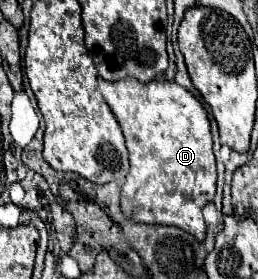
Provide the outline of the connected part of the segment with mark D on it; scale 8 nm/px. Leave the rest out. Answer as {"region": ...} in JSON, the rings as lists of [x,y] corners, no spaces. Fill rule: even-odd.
{"region":[[[98,80],[98,90],[122,126],[130,152],[130,172],[120,190],[126,218],[144,224],[176,226],[204,242],[202,210],[216,194],[216,162],[212,154],[210,122],[204,106],[176,82]]]}

